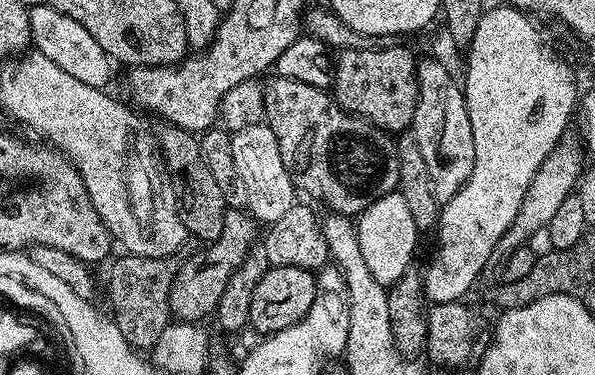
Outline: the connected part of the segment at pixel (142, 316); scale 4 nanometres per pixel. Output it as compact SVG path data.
M132 253L122 256L116 256L110 262L111 274L107 277L107 297L111 300L109 313L117 327L121 327L121 335L125 335L132 347L139 351L149 351L155 346L157 339L161 339L161 331L165 331L165 327L173 320L169 307L169 291L173 287L177 265L170 257L142 257Z

